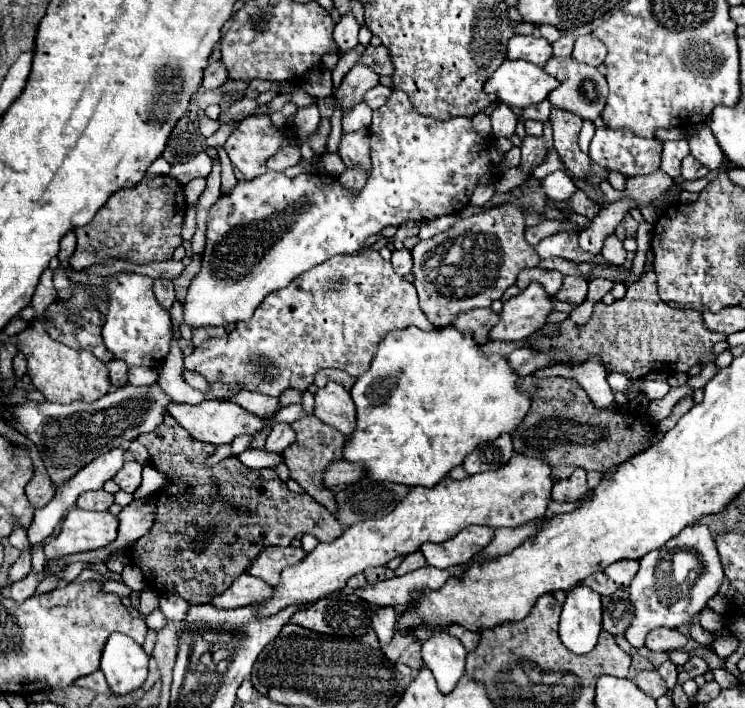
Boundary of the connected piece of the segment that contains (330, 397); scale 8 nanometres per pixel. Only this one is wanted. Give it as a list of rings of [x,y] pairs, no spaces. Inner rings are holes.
[[[328,382],[314,394],[314,398],[314,416],[320,418],[324,424],[340,430],[346,438],[350,438],[356,430],[356,408],[350,392],[346,392],[336,382]]]

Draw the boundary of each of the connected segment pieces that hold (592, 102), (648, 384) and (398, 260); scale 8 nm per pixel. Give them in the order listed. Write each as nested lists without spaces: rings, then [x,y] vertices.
[[[554,56],[546,62],[544,70],[548,74],[552,74],[554,78],[564,78],[560,82],[560,86],[554,92],[550,92],[550,96],[548,96],[552,106],[574,112],[584,120],[596,120],[602,114],[602,110],[606,106],[606,96],[608,96],[608,84],[606,84],[606,78],[594,66],[580,64],[574,58],[556,58]]]
[[[642,380],[640,390],[648,396],[648,400],[660,400],[670,392],[668,382],[654,382],[654,380]]]
[[[406,248],[394,250],[390,262],[392,262],[394,272],[400,274],[400,276],[406,276],[406,274],[412,272],[412,256],[410,256],[410,250],[406,250]]]

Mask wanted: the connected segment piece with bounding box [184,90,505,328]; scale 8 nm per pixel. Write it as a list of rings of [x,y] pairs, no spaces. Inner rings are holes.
[[[394,90],[392,100],[388,100],[380,110],[374,110],[372,114],[372,124],[368,128],[370,132],[370,156],[372,156],[372,176],[368,178],[366,186],[362,188],[362,192],[352,198],[350,192],[344,190],[344,186],[338,182],[338,178],[326,176],[326,174],[300,174],[296,178],[288,178],[282,172],[272,172],[268,170],[264,176],[258,176],[250,182],[238,182],[230,194],[220,196],[214,206],[210,208],[210,216],[208,216],[208,228],[206,228],[206,248],[202,252],[202,268],[200,272],[194,276],[194,280],[190,282],[188,288],[188,296],[184,302],[184,324],[198,328],[198,326],[228,326],[228,324],[236,324],[238,320],[248,320],[252,318],[254,310],[258,308],[258,304],[272,292],[288,286],[296,276],[300,276],[302,272],[314,268],[316,264],[322,264],[324,260],[336,256],[336,254],[356,254],[360,250],[360,246],[364,244],[364,240],[372,234],[378,234],[382,228],[386,226],[400,226],[408,220],[414,222],[424,222],[424,220],[434,220],[438,216],[446,216],[446,214],[458,214],[462,212],[468,204],[470,204],[470,196],[478,184],[478,180],[482,176],[489,175],[498,177],[501,173],[500,165],[504,159],[505,153],[498,150],[496,142],[492,142],[490,138],[482,138],[474,128],[472,128],[472,120],[466,116],[460,116],[456,120],[448,120],[448,122],[436,122],[434,118],[424,118],[422,114],[416,114],[416,110],[412,110],[412,104],[408,102],[408,96],[404,92]]]

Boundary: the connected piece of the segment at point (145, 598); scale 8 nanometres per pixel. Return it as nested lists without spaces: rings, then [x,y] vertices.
[[[144,590],[142,596],[140,596],[140,608],[138,608],[138,612],[142,616],[148,616],[154,608],[158,608],[158,594],[150,592],[150,590]]]

